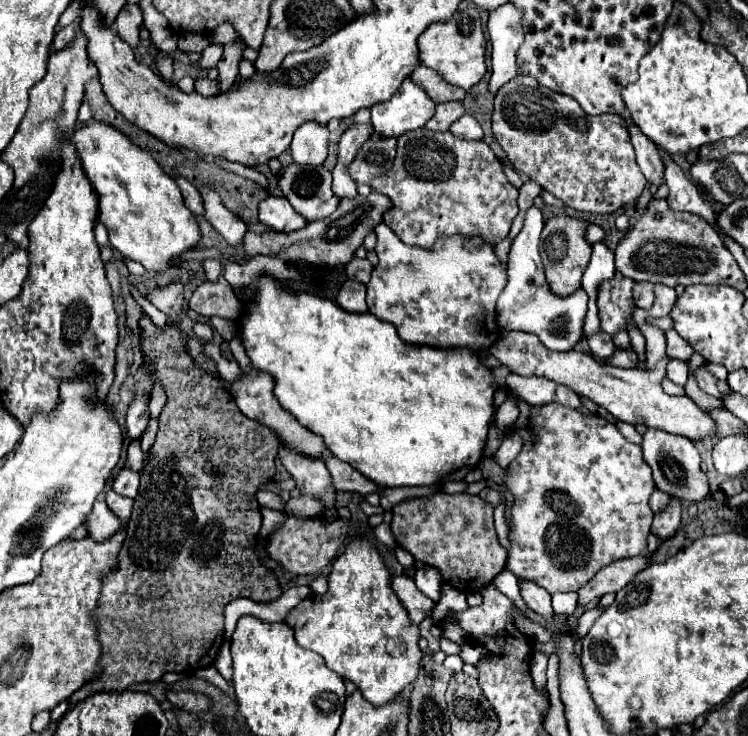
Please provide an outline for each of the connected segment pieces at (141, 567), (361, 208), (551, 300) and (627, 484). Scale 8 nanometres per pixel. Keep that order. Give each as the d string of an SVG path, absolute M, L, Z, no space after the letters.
M142 314L138 326L140 326L140 352L142 352L142 358L144 358L144 368L152 374L152 380L160 380L162 388L166 390L168 402L166 402L166 406L160 414L160 428L158 428L156 442L150 450L150 460L146 462L144 470L140 472L140 488L138 488L138 496L134 498L132 518L128 522L128 536L126 536L124 546L118 554L118 568L104 578L102 598L98 600L98 608L96 608L96 614L94 614L96 622L98 622L100 644L102 644L100 674L94 680L86 682L80 690L76 690L70 696L70 706L74 706L76 702L80 702L86 696L96 694L96 692L126 690L130 684L160 680L166 672L186 672L186 668L198 670L198 668L212 666L218 652L220 652L220 646L224 642L224 636L222 636L222 632L224 632L224 616L222 616L224 606L238 596L244 596L244 598L250 598L250 600L256 600L256 602L270 602L270 600L276 600L282 594L276 576L266 566L262 566L260 560L254 554L254 540L256 540L256 534L258 534L260 524L262 524L262 514L260 514L260 504L256 500L256 492L262 484L270 482L272 476L274 476L274 460L276 460L278 446L280 446L278 436L272 430L268 430L266 426L262 426L258 420L246 418L236 408L234 398L228 392L218 388L218 380L212 374L202 372L202 380L200 380L200 370L194 364L194 360L190 358L190 354L184 350L182 334L180 334L178 328L174 328L174 326L156 328L154 322L146 314Z
M370 192L368 196L356 196L356 198L342 198L336 212L328 216L326 220L308 222L302 230L284 234L284 232L270 232L270 234L254 234L246 232L244 236L244 248L248 256L264 254L264 256L278 256L286 262L290 260L304 260L314 266L340 266L348 264L354 258L354 252L362 246L366 234L370 234L380 222L384 212L392 208L392 202L388 196Z
M532 206L526 212L524 228L514 238L508 254L508 284L498 298L498 322L502 330L522 330L536 334L548 350L572 350L584 336L584 318L588 294L584 290L572 292L572 296L556 296L550 292L544 280L544 266L538 252L538 238L544 226L542 212Z
M514 392L510 396L520 410L516 430L526 434L526 448L522 448L518 458L504 470L504 484L514 496L508 520L510 548L506 568L518 578L534 580L546 592L556 594L580 590L600 568L614 560L640 556L642 550L646 554L646 538L654 516L648 498L656 486L648 464L644 464L642 448L628 442L616 424L600 416L584 416L556 402L530 406Z

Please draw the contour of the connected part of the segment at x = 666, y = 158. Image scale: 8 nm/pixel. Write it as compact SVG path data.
M662 152L662 162L666 166L666 184L668 184L668 206L680 212L692 212L706 218L716 228L716 212L712 204L700 194L700 190L684 176L680 166L672 160L668 152Z

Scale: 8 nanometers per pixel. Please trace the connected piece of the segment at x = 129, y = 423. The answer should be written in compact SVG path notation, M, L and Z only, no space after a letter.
M138 396L130 408L128 408L128 414L126 414L126 434L130 440L138 440L146 426L148 426L148 398L144 396Z

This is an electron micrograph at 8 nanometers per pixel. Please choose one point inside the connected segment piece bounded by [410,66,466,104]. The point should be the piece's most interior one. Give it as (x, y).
(438, 90)

